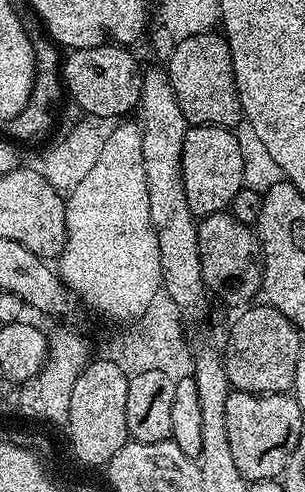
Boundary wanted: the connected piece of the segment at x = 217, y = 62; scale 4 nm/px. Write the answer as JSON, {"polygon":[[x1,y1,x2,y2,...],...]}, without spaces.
{"polygon":[[209,32,177,41,173,45,172,55,166,59,166,69,168,82,174,88,174,96,178,96,178,108,182,108,182,116,188,123,194,126,235,128,242,121,240,97,234,80,234,64,230,56,228,41,225,40,223,33]]}

